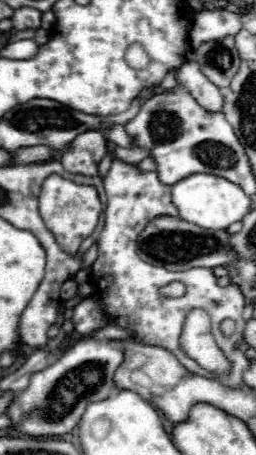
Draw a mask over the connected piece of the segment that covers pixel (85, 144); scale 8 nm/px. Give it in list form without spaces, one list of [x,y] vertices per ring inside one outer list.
[[[84,131],[80,133],[68,151],[62,153],[62,165],[70,173],[82,175],[98,175],[98,163],[106,155],[106,141],[100,131]]]

